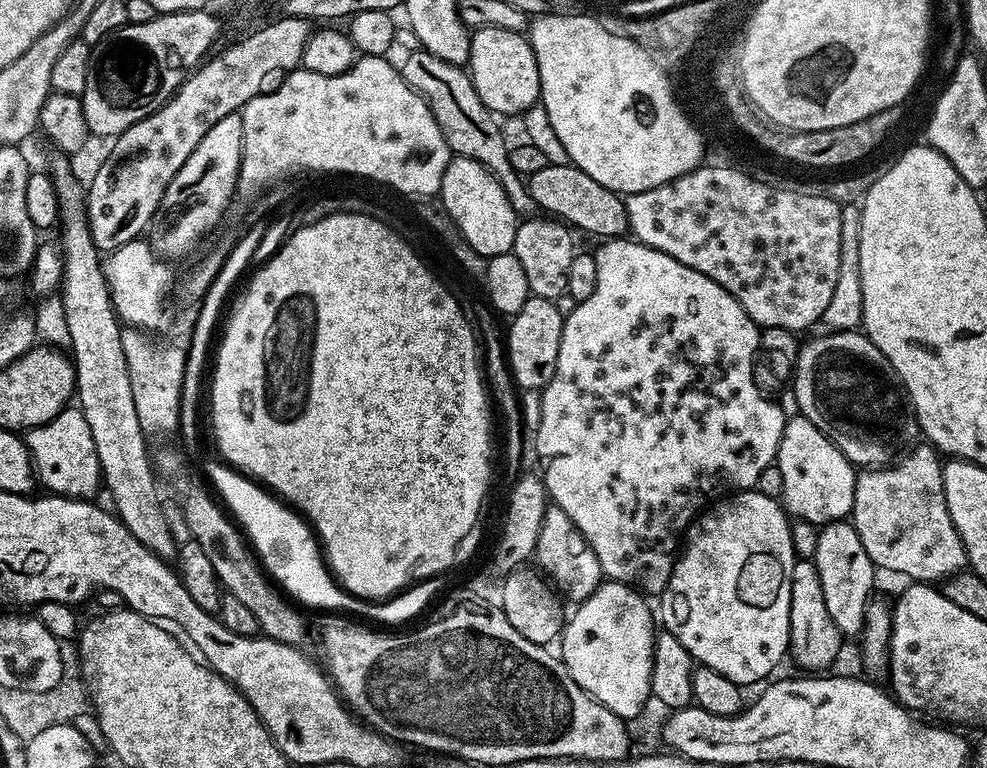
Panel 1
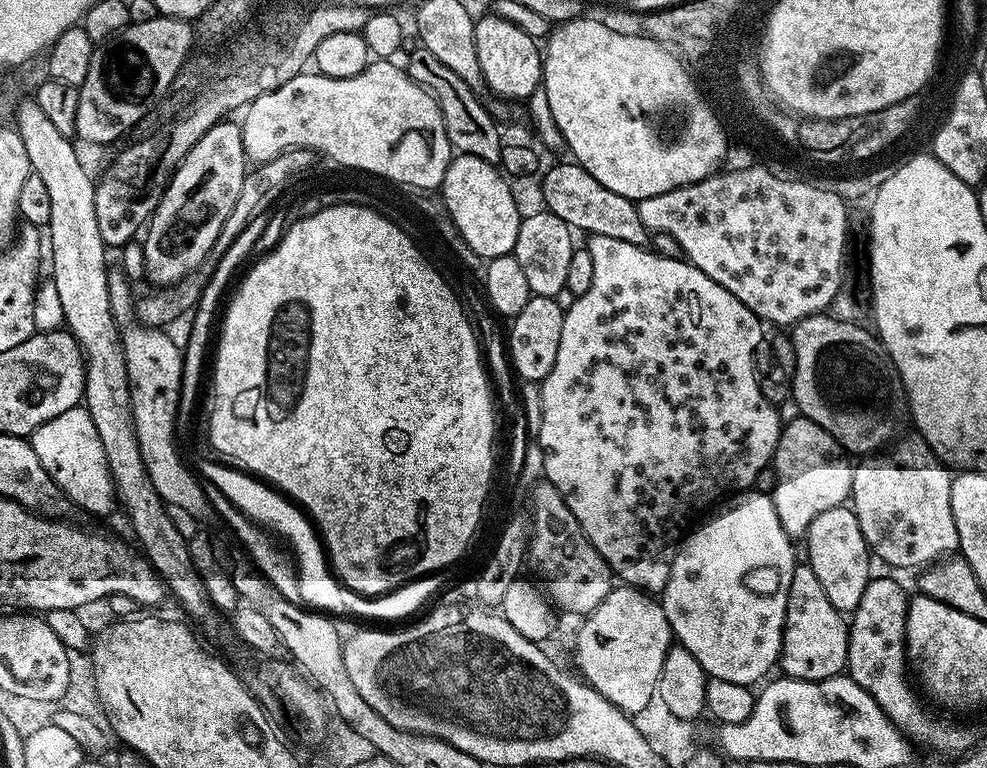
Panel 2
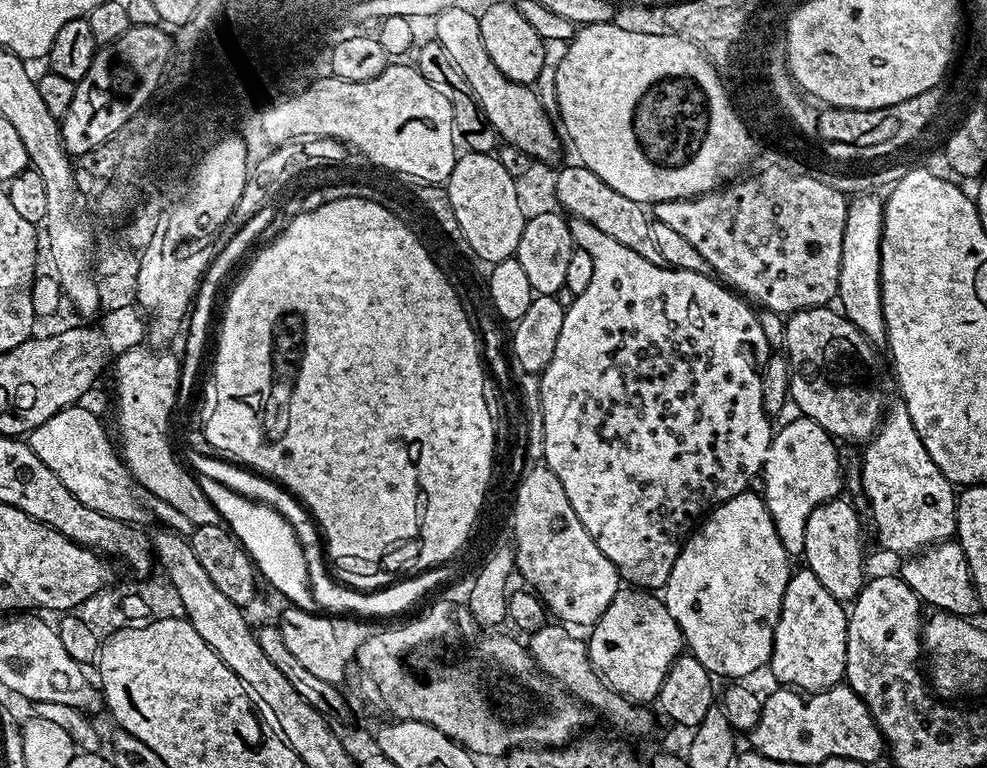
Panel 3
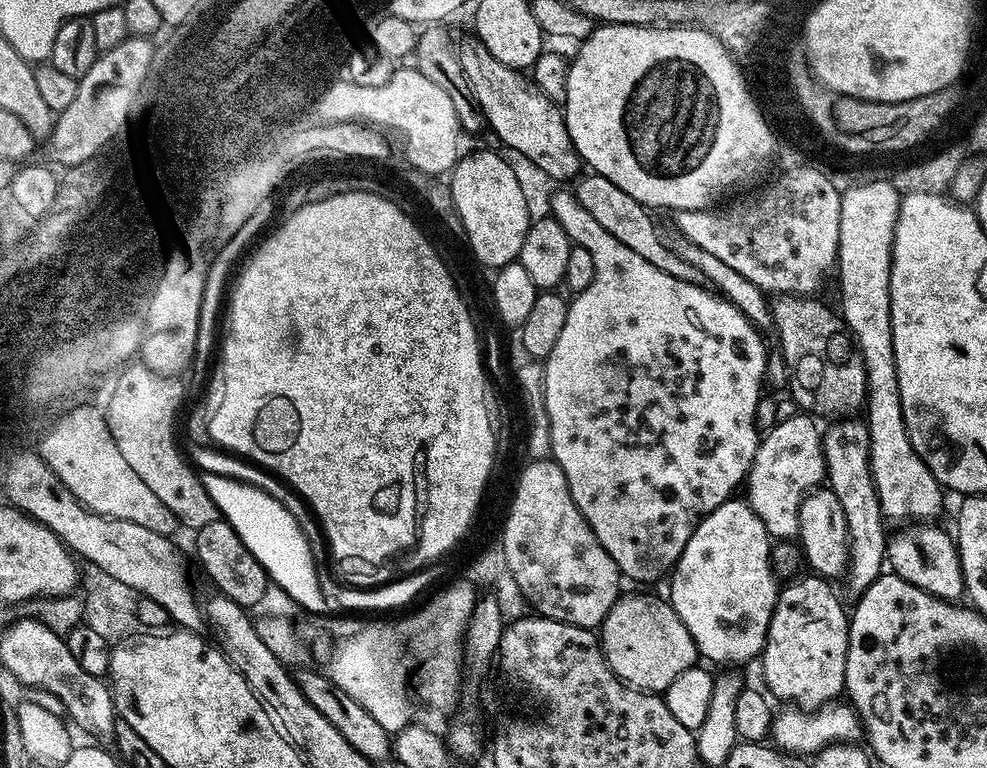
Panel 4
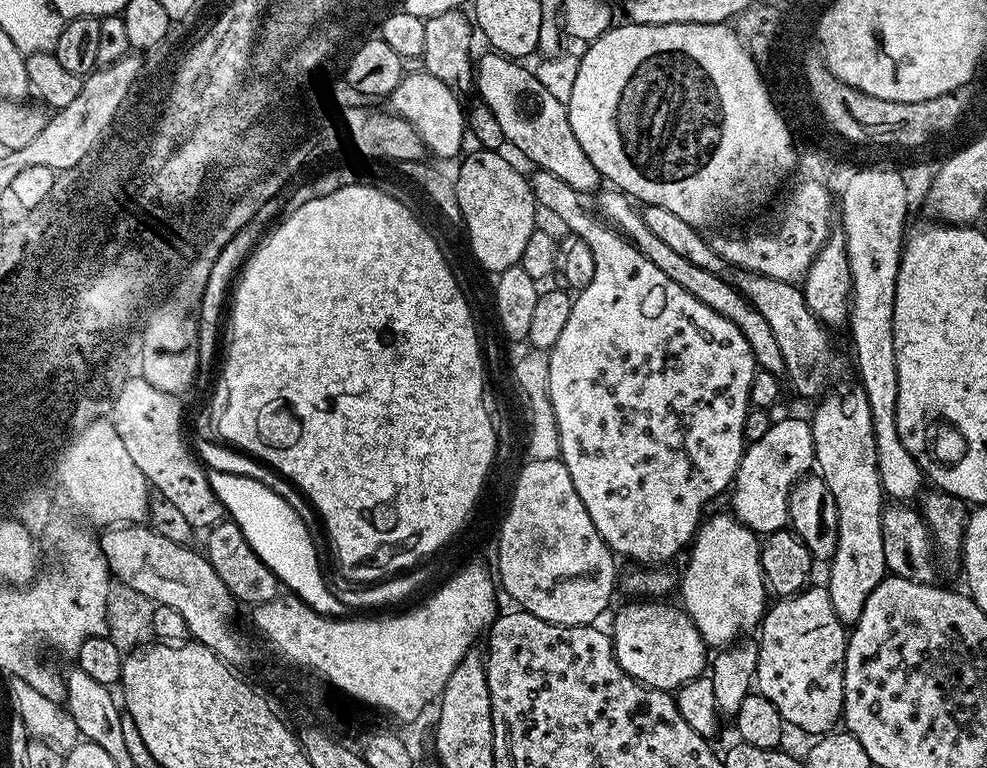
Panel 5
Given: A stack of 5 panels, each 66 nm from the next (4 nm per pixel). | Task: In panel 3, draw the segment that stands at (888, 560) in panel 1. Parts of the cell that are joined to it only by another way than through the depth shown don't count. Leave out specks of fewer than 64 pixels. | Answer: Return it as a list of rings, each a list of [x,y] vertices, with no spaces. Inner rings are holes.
[[[902,402],[889,403],[875,436],[863,448],[860,484],[868,499],[876,540],[886,551],[907,558],[955,537],[957,489],[934,466],[934,458],[926,454],[926,446],[922,446],[922,438],[914,430],[910,410]]]

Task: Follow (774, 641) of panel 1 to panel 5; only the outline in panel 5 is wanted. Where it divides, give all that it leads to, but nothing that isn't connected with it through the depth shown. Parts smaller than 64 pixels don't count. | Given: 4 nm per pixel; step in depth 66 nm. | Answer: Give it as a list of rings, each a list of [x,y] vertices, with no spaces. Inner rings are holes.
[[[709,515],[701,523],[687,553],[684,577],[681,575],[678,580],[679,603],[712,650],[729,647],[747,637],[751,633],[748,631],[763,620],[770,600],[760,561],[761,537],[735,515],[727,515]]]

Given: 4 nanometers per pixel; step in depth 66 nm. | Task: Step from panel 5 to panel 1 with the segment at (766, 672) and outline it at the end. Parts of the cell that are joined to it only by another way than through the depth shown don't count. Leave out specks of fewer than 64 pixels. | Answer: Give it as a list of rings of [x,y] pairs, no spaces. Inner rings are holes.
[[[797,559],[796,565],[790,570],[790,638],[788,651],[790,660],[797,664],[797,669],[808,674],[820,674],[836,660],[840,652],[842,635],[834,624],[830,613],[826,610],[826,599],[819,578],[811,559]]]

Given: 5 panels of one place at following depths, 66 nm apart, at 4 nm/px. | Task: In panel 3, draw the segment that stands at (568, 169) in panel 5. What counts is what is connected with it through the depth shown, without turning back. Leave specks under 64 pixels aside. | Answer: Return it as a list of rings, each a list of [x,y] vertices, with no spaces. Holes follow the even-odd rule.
[[[457,6],[448,8],[435,17],[436,36],[435,43],[446,50],[450,62],[458,66],[462,78],[470,86],[474,98],[480,103],[485,118],[494,126],[497,137],[508,144],[513,144],[520,152],[525,152],[533,161],[555,165],[560,156],[560,136],[553,117],[548,116],[539,101],[538,94],[532,86],[510,82],[506,74],[490,62],[486,54],[486,45],[482,43],[482,30],[480,29],[479,15],[468,8]]]

